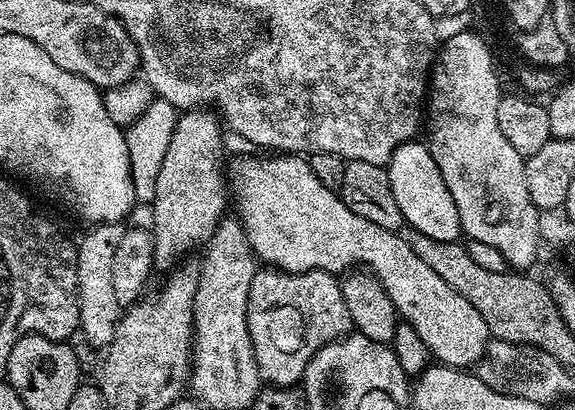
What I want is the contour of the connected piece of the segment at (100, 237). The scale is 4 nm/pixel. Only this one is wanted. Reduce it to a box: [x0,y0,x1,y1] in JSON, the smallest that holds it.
[76,222,126,349]

